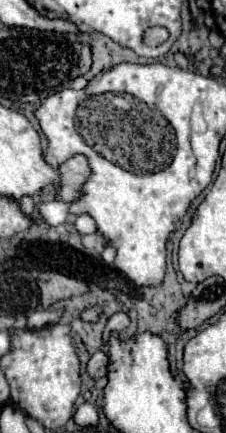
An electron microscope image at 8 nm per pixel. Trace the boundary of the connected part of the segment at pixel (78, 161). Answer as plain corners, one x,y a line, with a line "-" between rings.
74,155
64,165
60,165
62,183
60,183
58,199
62,199
62,201
80,199
82,187
88,181
88,175
90,175
90,167
88,167
88,159
84,155

